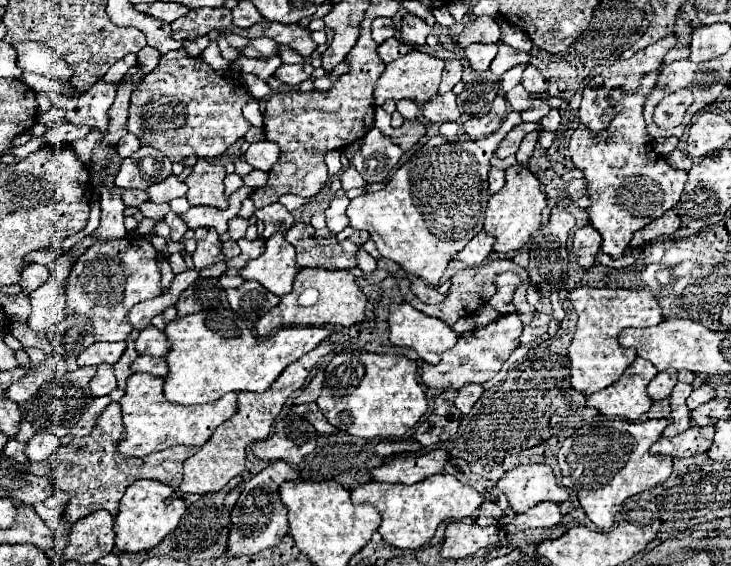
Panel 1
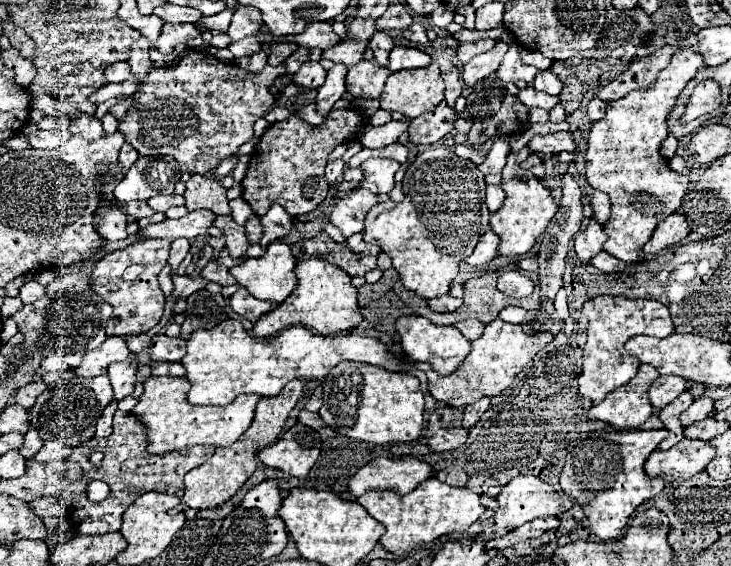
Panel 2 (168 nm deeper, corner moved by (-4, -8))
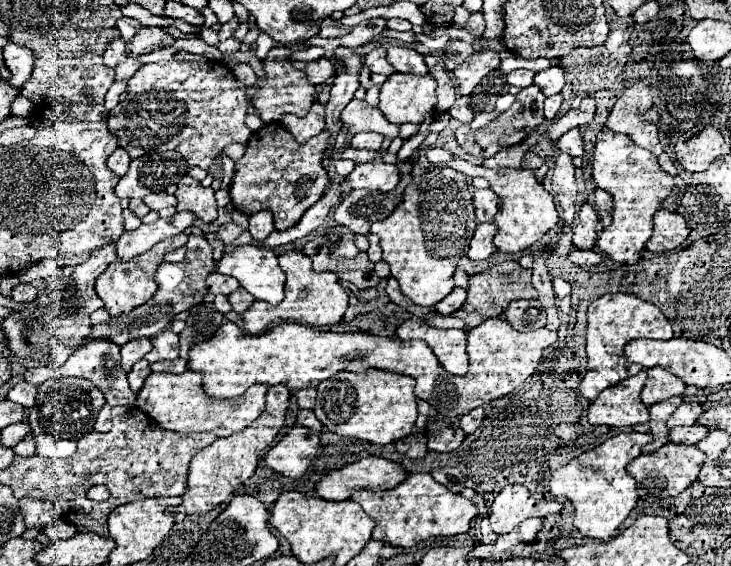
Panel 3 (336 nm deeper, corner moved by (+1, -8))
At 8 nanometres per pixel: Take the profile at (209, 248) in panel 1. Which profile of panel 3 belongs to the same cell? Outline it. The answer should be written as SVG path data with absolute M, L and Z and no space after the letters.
M218 272L210 274L210 278L206 280L206 286L208 286L208 290L210 290L212 294L224 294L224 296L228 296L228 294L232 294L234 290L240 288L240 284L238 284L236 278L222 276L222 274L218 274Z

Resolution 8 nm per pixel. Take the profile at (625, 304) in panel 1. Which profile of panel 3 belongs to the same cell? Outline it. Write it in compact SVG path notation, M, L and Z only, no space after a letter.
M606 294L594 300L588 306L588 334L586 334L586 350L588 350L588 368L586 376L580 382L580 394L588 400L594 400L602 390L616 386L618 382L638 374L642 368L638 364L632 364L624 356L624 346L634 338L660 338L670 340L674 338L672 324L666 320L666 316L660 312L658 306L640 300L634 294Z

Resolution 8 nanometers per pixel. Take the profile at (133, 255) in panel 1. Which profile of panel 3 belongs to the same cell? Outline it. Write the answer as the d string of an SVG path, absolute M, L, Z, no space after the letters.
M178 234L174 238L168 238L160 244L156 244L152 250L132 258L130 262L112 262L106 272L100 274L100 278L96 280L96 294L102 298L104 308L108 310L110 316L134 310L136 306L144 304L148 298L152 298L152 294L156 292L156 282L154 282L154 272L158 270L158 266L164 262L164 256L168 250L178 250L188 242L186 234Z

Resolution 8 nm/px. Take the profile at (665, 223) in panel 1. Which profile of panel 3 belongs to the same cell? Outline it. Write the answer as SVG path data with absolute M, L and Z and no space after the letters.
M660 208L654 214L654 234L646 242L646 248L650 252L668 252L668 250L682 246L686 242L688 234L690 234L690 230L678 212Z

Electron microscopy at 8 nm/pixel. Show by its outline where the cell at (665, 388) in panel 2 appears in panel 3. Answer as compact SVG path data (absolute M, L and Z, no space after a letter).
M660 366L646 370L646 374L648 374L648 380L646 380L646 386L642 388L642 394L640 394L640 398L646 406L668 400L672 396L680 396L686 388L686 384L680 378L676 378L668 370L662 370Z

